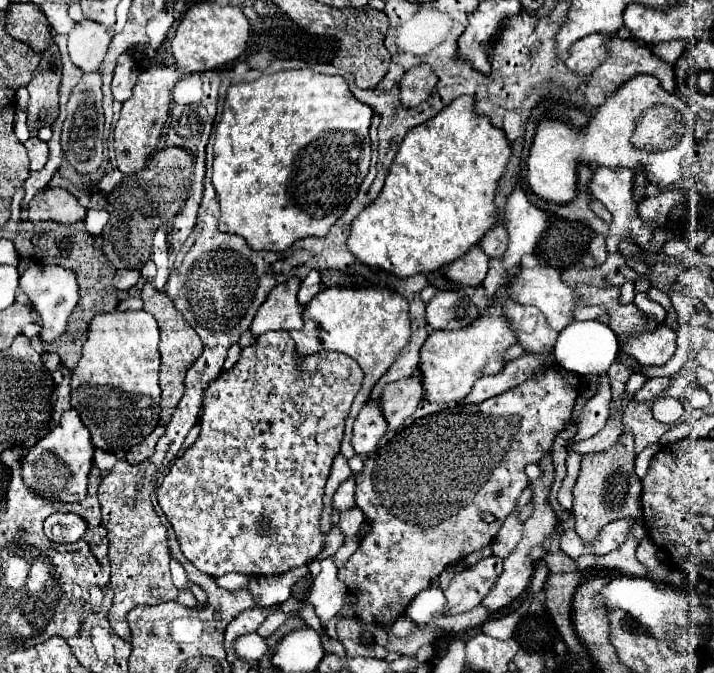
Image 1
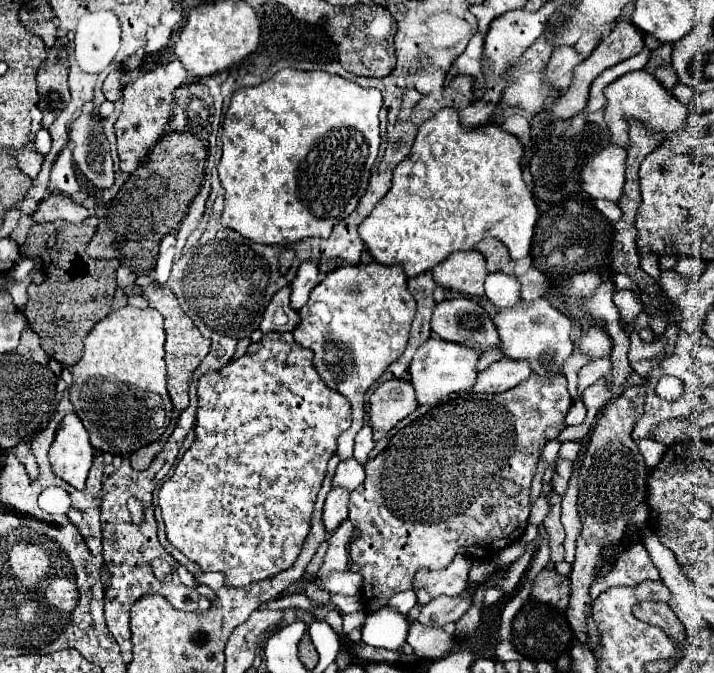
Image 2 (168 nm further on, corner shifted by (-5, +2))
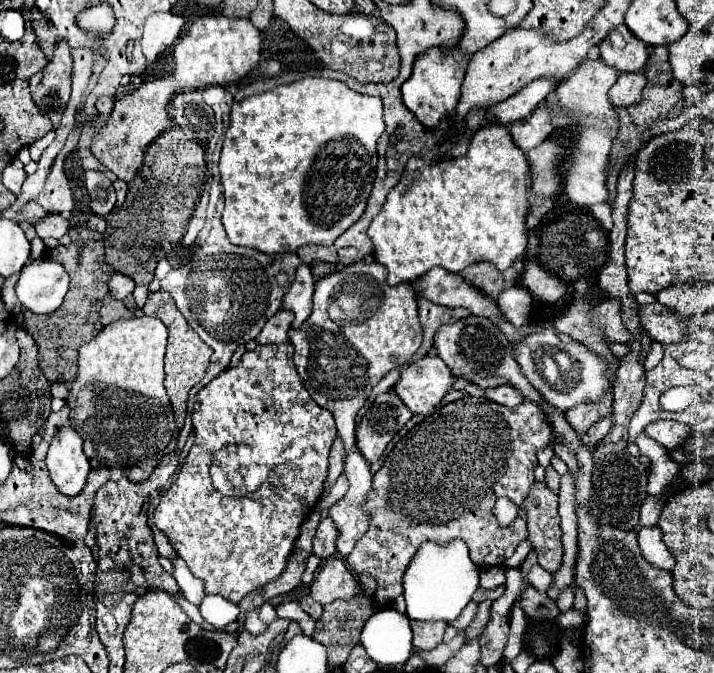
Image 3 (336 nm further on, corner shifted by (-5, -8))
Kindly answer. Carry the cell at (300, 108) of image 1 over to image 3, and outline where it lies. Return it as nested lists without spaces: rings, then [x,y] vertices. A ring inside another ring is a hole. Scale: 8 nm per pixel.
[[[304,78],[292,84],[276,86],[274,90],[250,96],[238,104],[232,106],[230,114],[230,126],[226,130],[222,154],[220,154],[220,176],[222,176],[222,186],[224,186],[224,214],[222,214],[222,224],[226,228],[228,240],[236,246],[248,246],[256,248],[264,254],[278,254],[278,252],[294,252],[304,244],[320,244],[320,246],[332,246],[334,240],[346,232],[352,224],[360,220],[360,216],[366,210],[370,192],[372,192],[372,182],[374,182],[374,172],[376,172],[376,144],[378,138],[384,132],[384,120],[382,120],[382,100],[376,96],[366,96],[360,92],[350,90],[344,82],[338,80],[328,80],[328,78]]]

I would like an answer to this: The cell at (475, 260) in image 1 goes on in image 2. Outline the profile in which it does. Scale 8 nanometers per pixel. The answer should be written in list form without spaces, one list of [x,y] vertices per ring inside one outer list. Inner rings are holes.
[[[476,250],[454,252],[432,270],[434,282],[446,290],[484,296],[484,278],[488,276],[484,256]]]

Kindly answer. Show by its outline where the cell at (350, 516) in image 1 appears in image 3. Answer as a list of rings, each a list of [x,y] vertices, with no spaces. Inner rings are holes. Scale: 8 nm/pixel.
[[[328,558],[310,586],[310,596],[322,606],[340,598],[354,598],[358,592],[360,584],[356,574],[340,558]]]

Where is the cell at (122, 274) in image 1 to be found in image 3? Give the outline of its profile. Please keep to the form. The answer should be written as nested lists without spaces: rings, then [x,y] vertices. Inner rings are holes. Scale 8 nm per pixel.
[[[114,274],[114,276],[110,278],[108,286],[110,286],[110,294],[112,294],[116,300],[122,300],[122,298],[126,298],[128,294],[132,294],[132,290],[134,290],[136,284],[134,284],[128,276],[124,276],[124,274]]]

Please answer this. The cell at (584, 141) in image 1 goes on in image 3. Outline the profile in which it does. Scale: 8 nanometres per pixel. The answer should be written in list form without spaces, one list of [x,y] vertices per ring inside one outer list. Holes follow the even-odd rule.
[[[640,72],[634,74],[620,74],[618,82],[610,88],[608,92],[608,100],[614,108],[620,106],[634,106],[638,102],[642,102],[642,90],[646,86],[646,76]]]

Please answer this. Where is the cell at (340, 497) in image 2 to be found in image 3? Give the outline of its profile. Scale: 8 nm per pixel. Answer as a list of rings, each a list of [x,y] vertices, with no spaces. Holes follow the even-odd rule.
[[[324,518],[318,524],[316,536],[314,536],[314,554],[318,558],[330,558],[336,554],[336,538],[338,538],[338,530],[332,518]]]

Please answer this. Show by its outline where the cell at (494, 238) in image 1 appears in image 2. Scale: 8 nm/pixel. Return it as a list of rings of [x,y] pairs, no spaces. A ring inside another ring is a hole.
[[[486,238],[486,240],[478,242],[474,246],[474,250],[482,252],[482,256],[486,258],[488,272],[500,272],[510,262],[508,248],[500,240],[496,240],[496,238]]]

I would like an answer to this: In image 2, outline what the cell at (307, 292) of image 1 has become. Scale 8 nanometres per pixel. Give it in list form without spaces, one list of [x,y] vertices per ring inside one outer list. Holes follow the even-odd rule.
[[[308,260],[302,262],[298,268],[298,276],[292,280],[292,308],[298,312],[306,302],[308,302],[308,294],[310,290],[318,284],[318,264]]]

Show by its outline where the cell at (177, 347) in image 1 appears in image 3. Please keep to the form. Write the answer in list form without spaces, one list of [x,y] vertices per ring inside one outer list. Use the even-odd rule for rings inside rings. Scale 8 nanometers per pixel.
[[[154,292],[148,296],[146,304],[144,304],[144,314],[146,316],[152,316],[152,318],[158,318],[166,324],[168,328],[168,350],[166,350],[166,358],[164,358],[164,370],[166,370],[166,380],[164,380],[164,386],[166,386],[166,392],[170,396],[170,402],[172,402],[172,408],[174,408],[174,414],[186,414],[186,402],[188,402],[188,392],[194,384],[198,384],[208,368],[208,362],[210,362],[210,356],[212,356],[212,350],[200,340],[200,336],[188,326],[186,318],[180,314],[180,310],[176,308],[172,296],[168,292]]]

